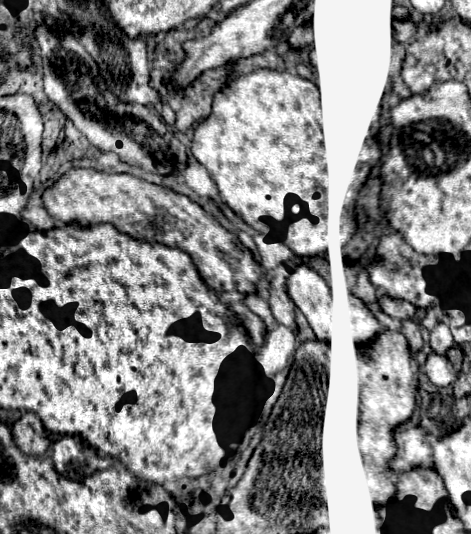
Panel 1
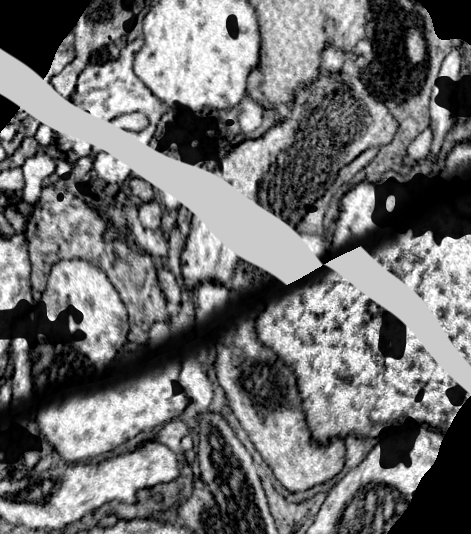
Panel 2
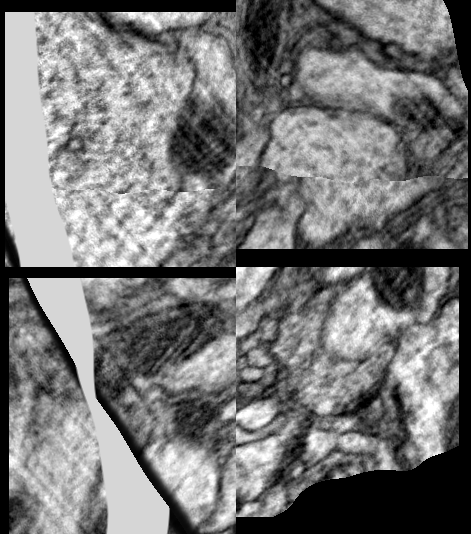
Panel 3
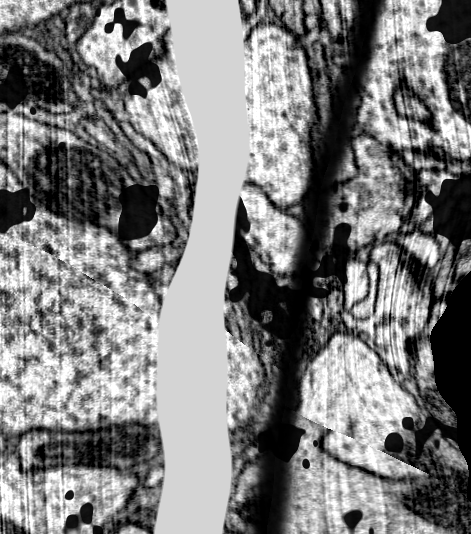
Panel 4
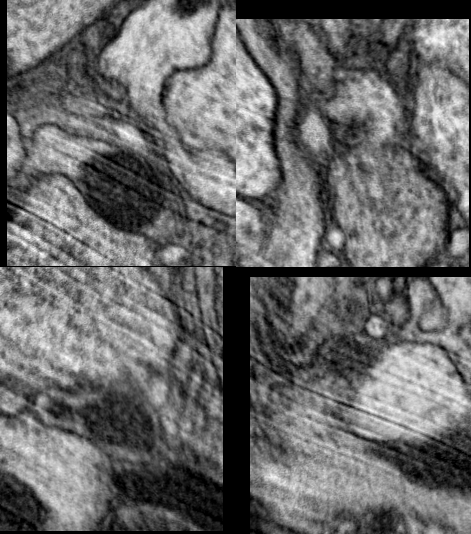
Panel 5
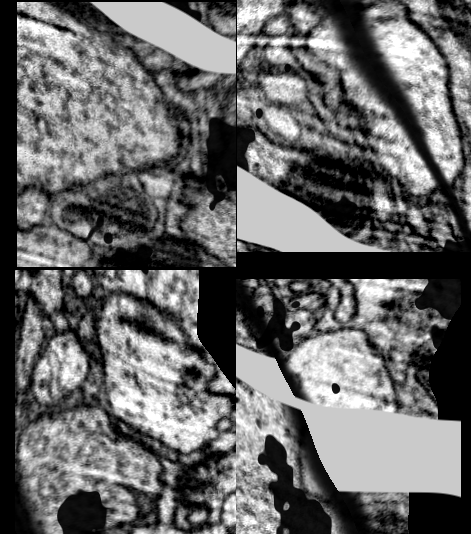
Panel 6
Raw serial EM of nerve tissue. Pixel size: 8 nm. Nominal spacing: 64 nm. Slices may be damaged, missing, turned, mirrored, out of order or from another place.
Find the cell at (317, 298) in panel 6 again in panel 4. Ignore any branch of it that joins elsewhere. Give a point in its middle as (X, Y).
(335, 302)

